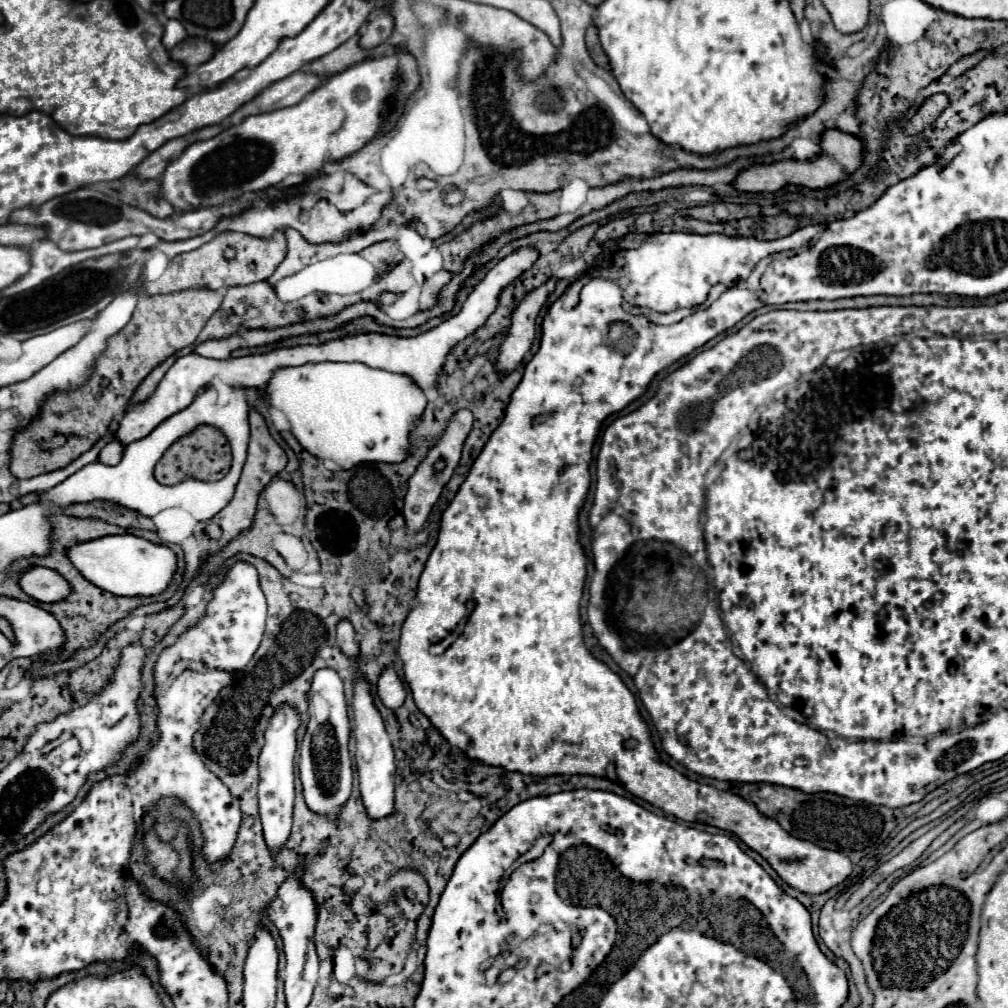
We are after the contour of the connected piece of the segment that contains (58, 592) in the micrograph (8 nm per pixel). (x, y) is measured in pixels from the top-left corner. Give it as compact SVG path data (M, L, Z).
M38 565L28 567L20 575L18 583L26 595L30 595L32 599L36 599L40 603L56 603L56 601L64 599L64 595L68 595L68 591L70 591L66 579L60 573L56 573L48 567L38 567Z

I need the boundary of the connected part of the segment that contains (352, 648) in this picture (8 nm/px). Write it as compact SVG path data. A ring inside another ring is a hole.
M340 619L336 625L336 643L340 647L340 651L348 657L348 659L356 659L360 649L358 649L358 639L356 639L356 631L352 627L352 623L348 619Z

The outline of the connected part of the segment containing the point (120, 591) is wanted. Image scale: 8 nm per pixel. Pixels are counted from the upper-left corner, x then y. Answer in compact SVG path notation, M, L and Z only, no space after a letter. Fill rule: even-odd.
M108 535L66 549L72 565L94 585L114 595L158 595L162 593L176 571L176 555L166 545L154 545L134 535Z

